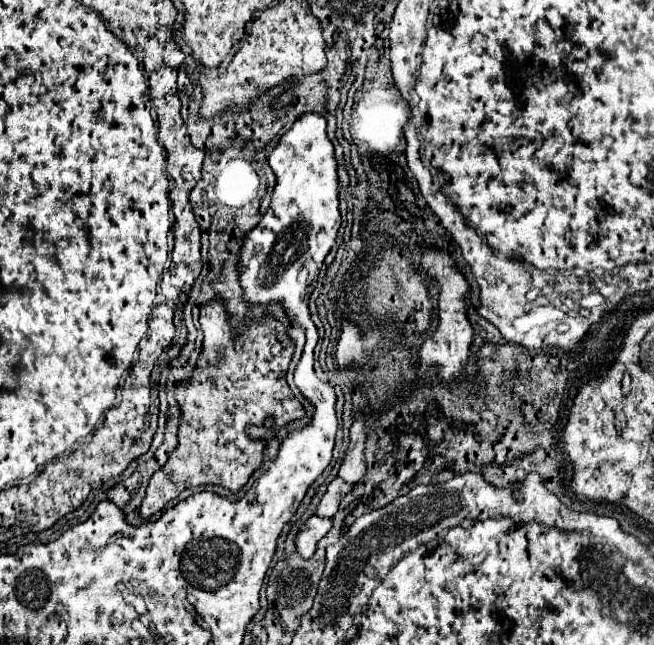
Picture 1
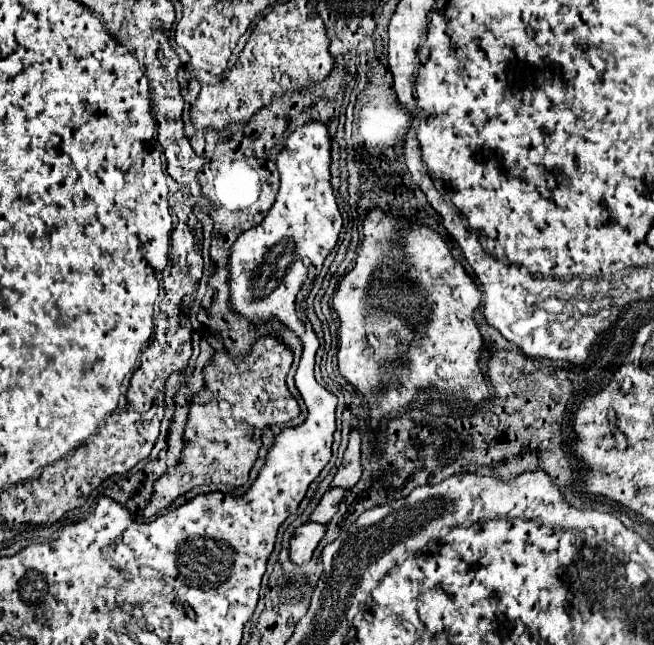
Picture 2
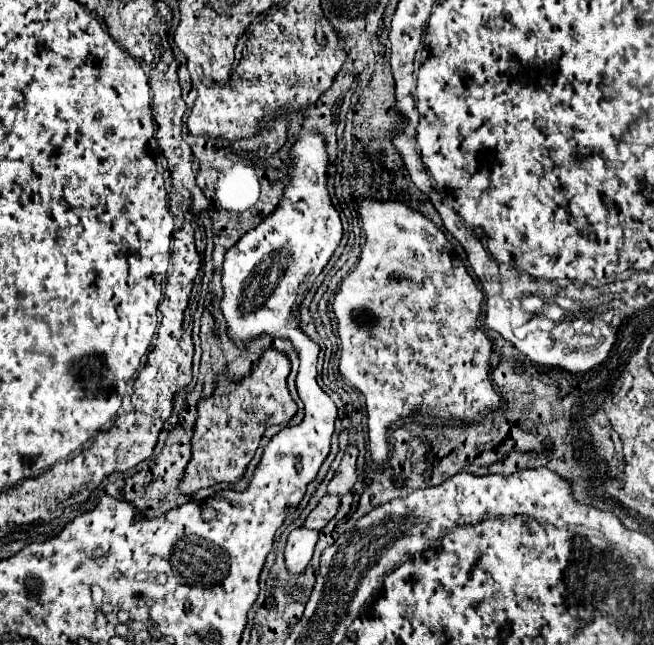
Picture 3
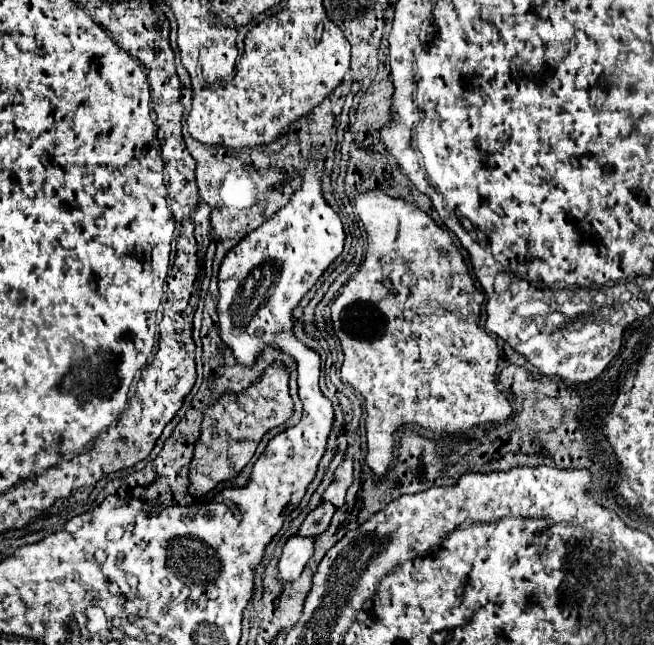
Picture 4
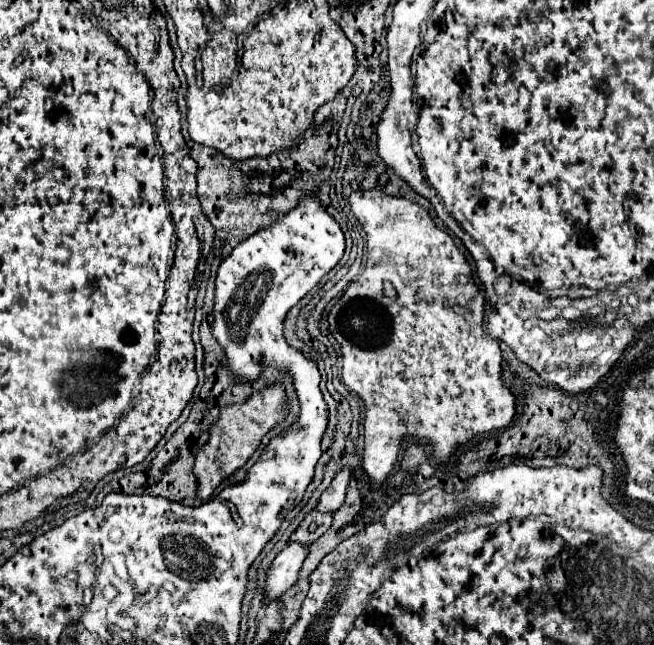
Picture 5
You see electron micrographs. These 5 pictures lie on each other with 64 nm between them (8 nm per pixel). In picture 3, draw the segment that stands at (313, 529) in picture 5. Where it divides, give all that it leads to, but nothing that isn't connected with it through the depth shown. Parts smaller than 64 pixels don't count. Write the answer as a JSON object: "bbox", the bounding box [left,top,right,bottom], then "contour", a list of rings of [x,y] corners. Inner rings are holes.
{"bbox":[304,494,340,530],"contour":[[[326,494],[326,496],[318,502],[318,506],[308,514],[304,526],[306,526],[306,528],[314,528],[314,530],[322,530],[322,528],[332,520],[332,516],[336,514],[338,506],[340,506],[340,496]]]}

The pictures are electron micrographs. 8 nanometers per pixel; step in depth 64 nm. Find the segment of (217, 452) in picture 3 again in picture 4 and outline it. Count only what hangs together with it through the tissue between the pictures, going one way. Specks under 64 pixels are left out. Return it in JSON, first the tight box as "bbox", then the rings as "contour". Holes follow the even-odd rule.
{"bbox":[190,362,294,498],"contour":[[[272,362],[244,394],[224,394],[212,408],[204,410],[200,440],[196,440],[190,464],[190,492],[194,498],[208,494],[220,482],[234,480],[254,456],[260,438],[294,414],[294,402],[288,394],[288,374],[282,362]]]}

